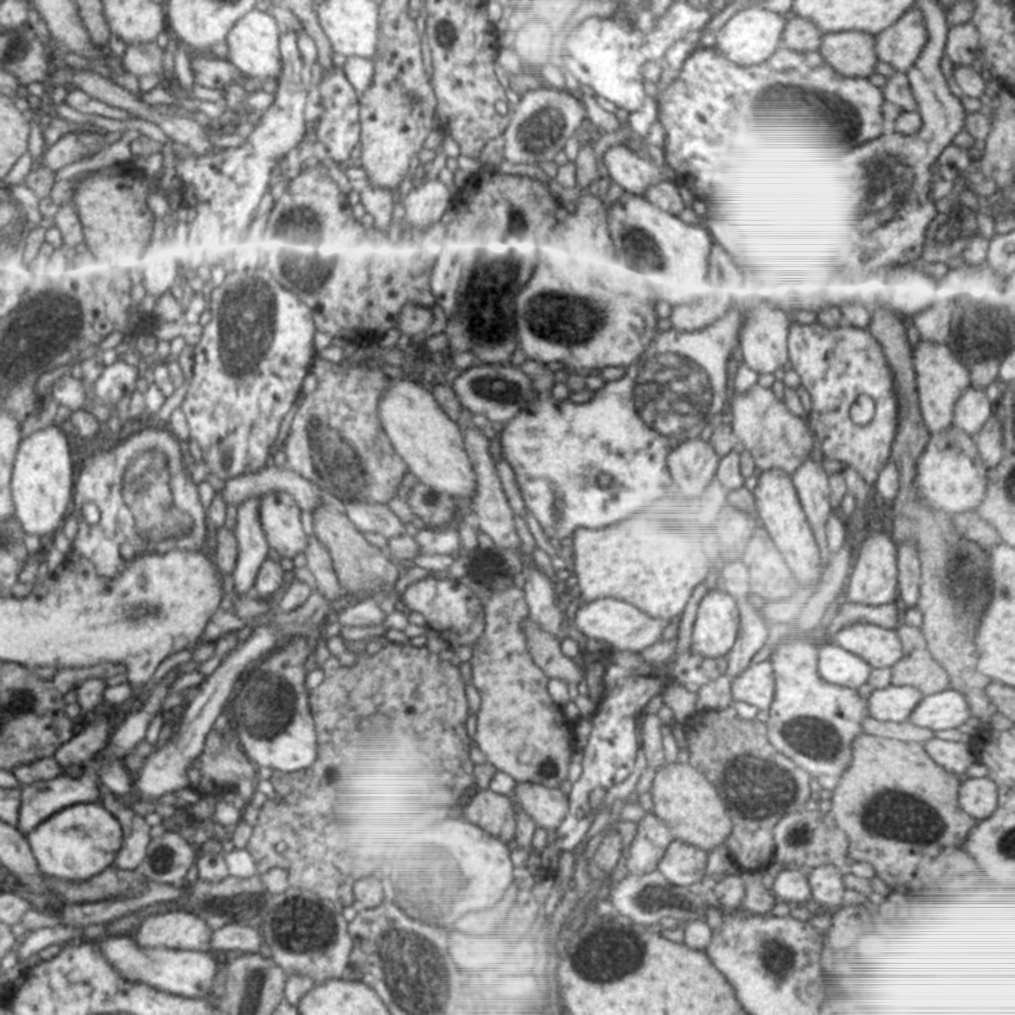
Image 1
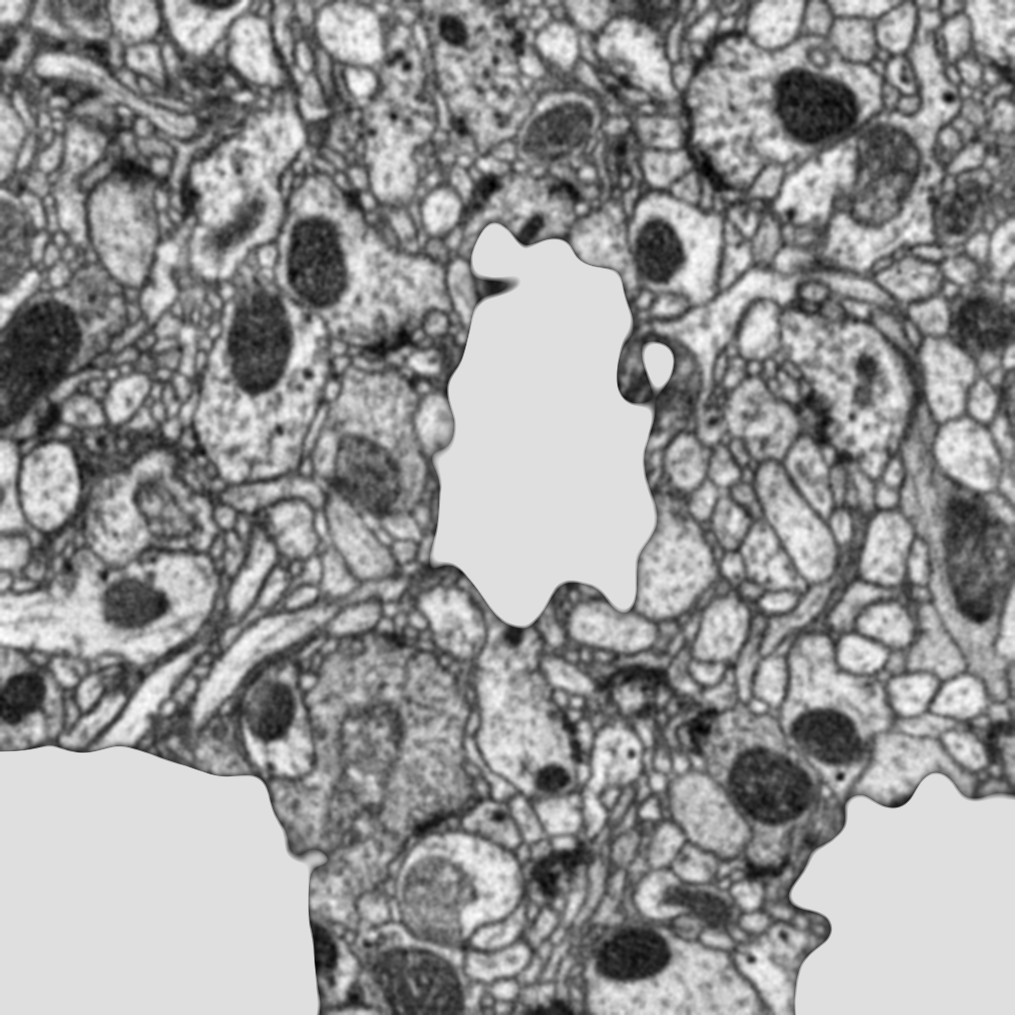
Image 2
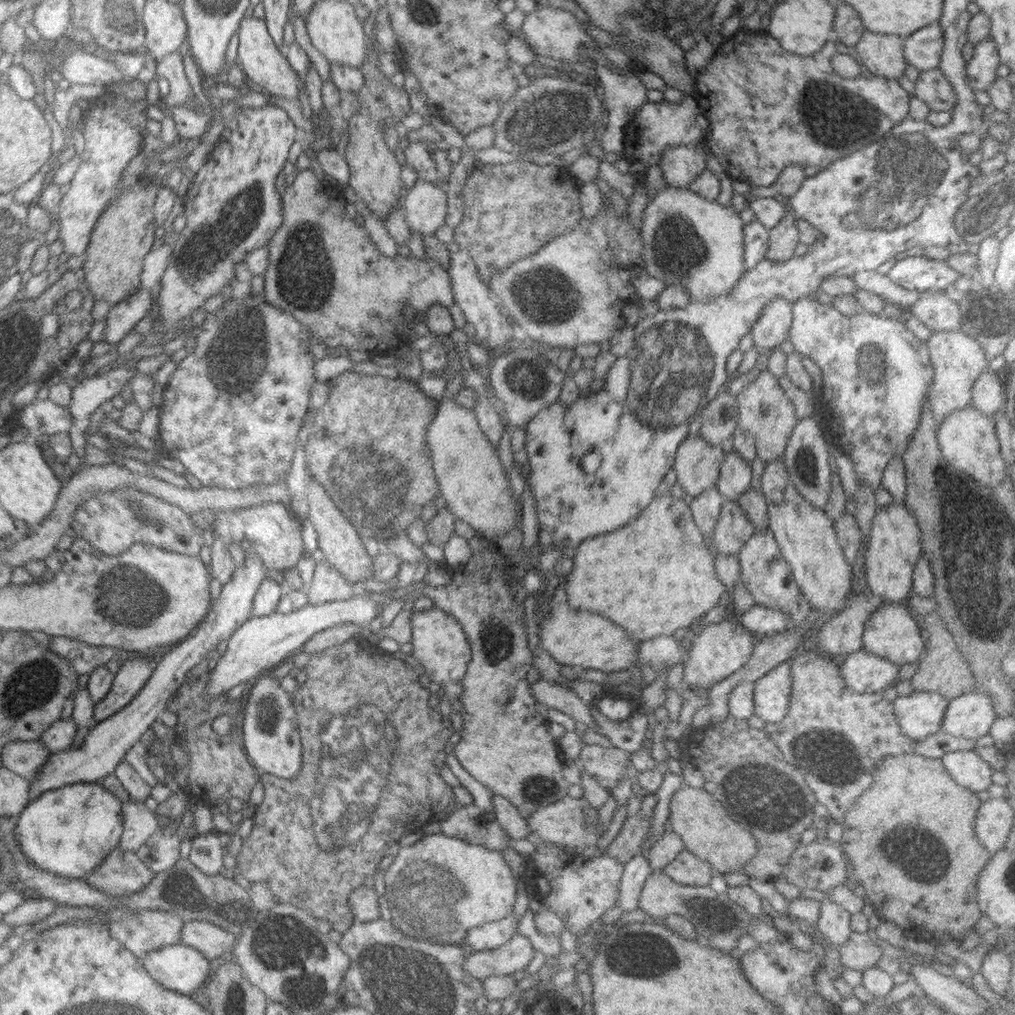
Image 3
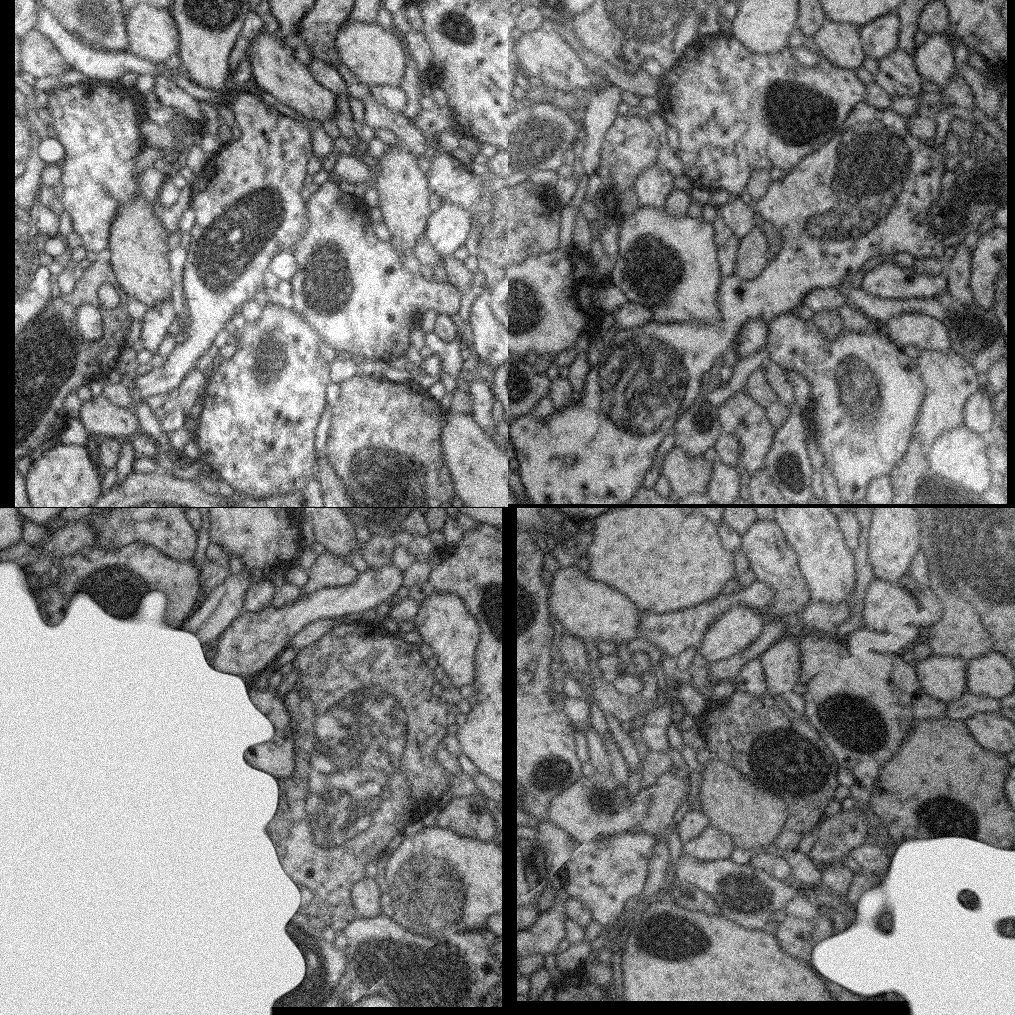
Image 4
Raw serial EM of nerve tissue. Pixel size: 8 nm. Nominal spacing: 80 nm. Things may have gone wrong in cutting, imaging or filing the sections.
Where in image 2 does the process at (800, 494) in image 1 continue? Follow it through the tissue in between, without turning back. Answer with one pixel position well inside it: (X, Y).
(804, 463)

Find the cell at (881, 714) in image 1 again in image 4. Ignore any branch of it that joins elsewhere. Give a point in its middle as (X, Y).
(946, 677)

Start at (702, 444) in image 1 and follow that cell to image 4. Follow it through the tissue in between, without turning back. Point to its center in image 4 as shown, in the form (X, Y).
(687, 476)

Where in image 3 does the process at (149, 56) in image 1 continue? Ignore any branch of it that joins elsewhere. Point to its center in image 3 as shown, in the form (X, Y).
(173, 67)

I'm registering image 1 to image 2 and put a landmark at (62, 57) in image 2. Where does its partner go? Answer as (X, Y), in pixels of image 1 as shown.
(68, 66)

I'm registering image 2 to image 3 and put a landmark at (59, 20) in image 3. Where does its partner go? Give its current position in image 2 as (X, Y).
(19, 12)

